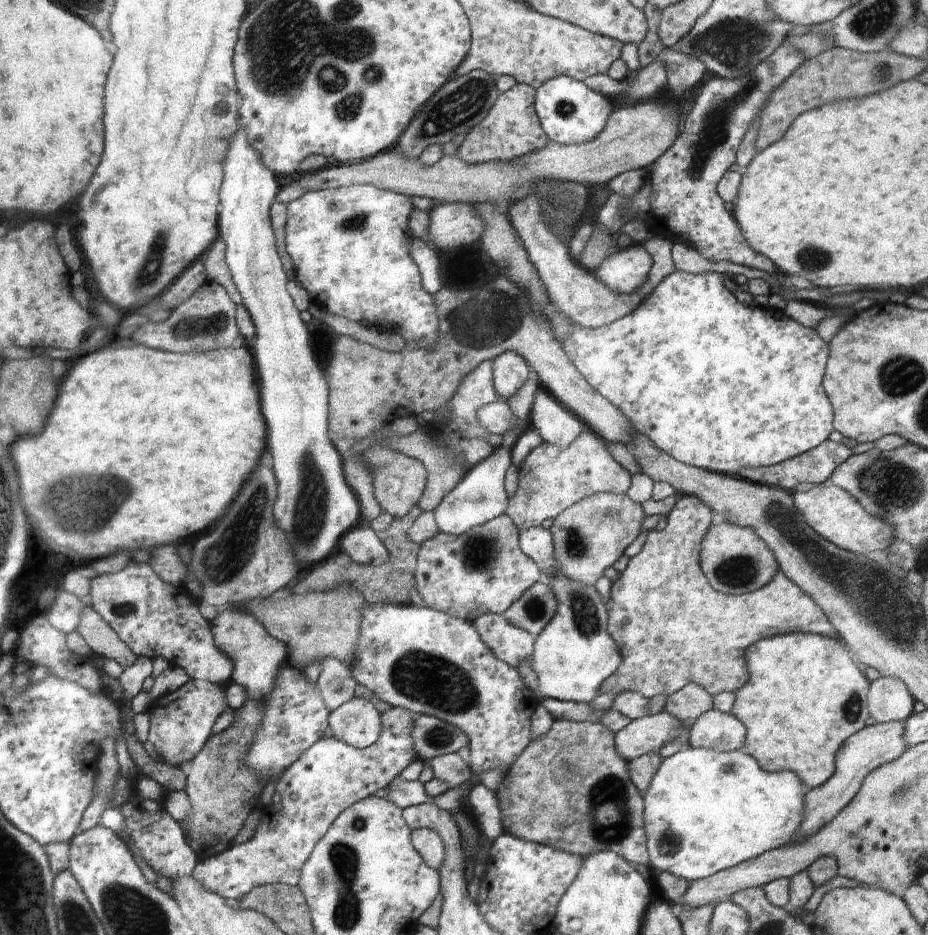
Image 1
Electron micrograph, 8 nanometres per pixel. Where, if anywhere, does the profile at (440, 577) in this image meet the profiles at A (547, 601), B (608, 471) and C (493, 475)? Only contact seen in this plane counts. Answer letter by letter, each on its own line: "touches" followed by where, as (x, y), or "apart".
A: touches (521, 593)
B: touches (512, 520)
C: touches (470, 528)

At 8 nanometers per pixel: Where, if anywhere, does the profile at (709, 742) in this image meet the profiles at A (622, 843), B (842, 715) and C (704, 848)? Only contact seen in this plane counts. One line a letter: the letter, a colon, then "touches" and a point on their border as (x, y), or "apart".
A: apart
B: touches (744, 726)
C: touches (711, 748)

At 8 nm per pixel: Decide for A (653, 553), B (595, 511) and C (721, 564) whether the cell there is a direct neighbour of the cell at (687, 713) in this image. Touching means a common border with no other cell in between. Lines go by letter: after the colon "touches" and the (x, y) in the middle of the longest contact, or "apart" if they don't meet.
A: touches (696, 684)
B: apart
C: apart

